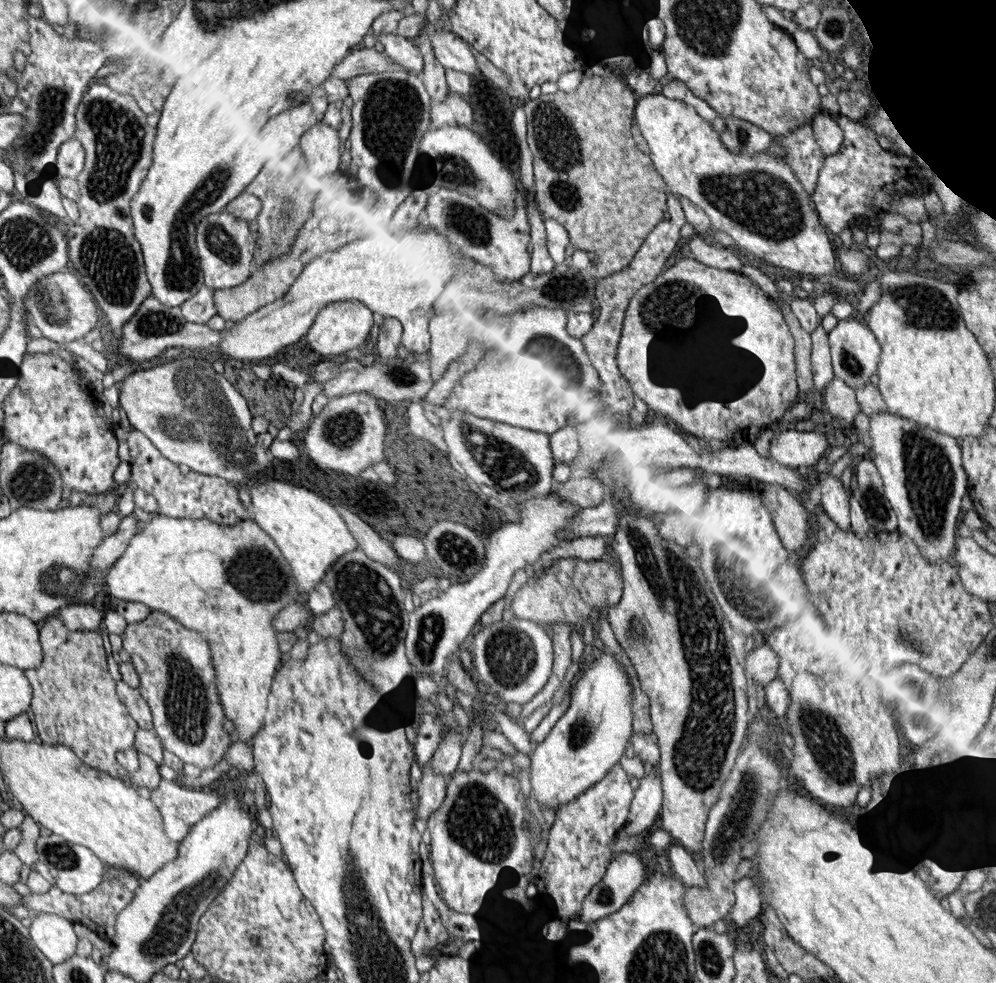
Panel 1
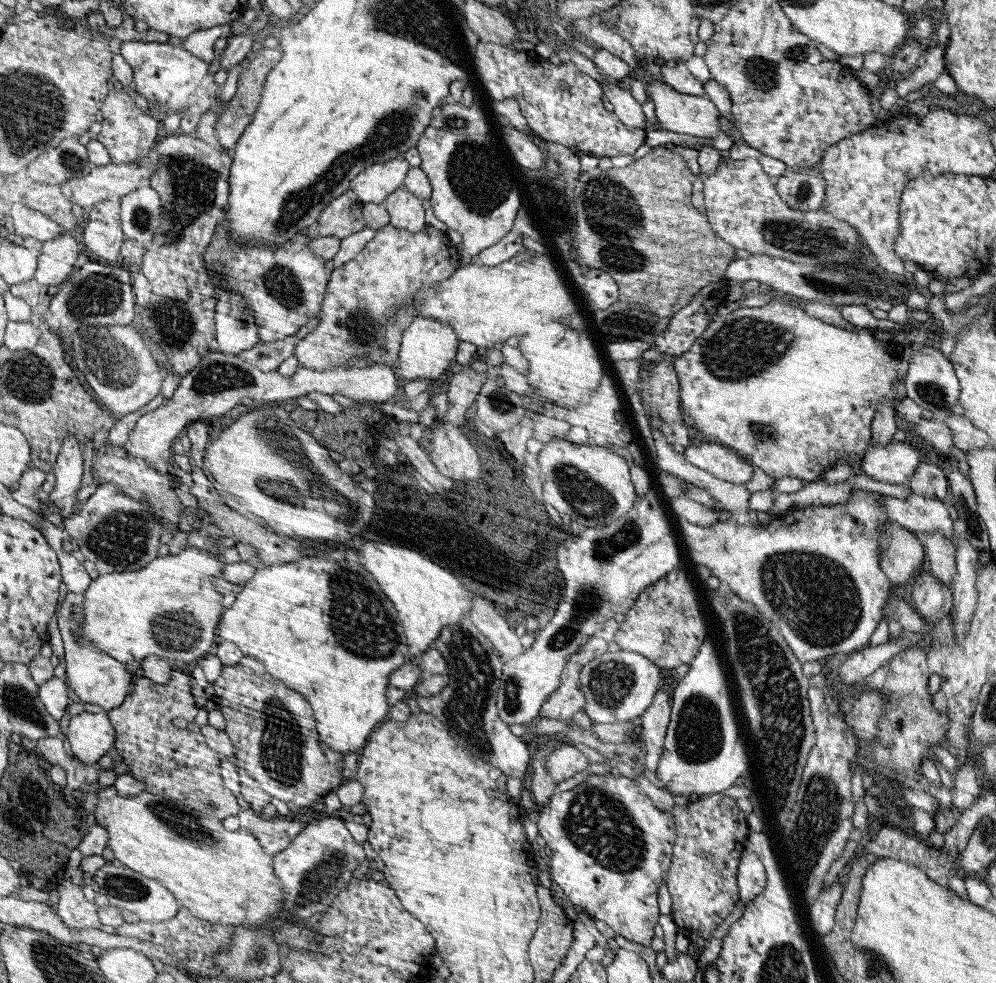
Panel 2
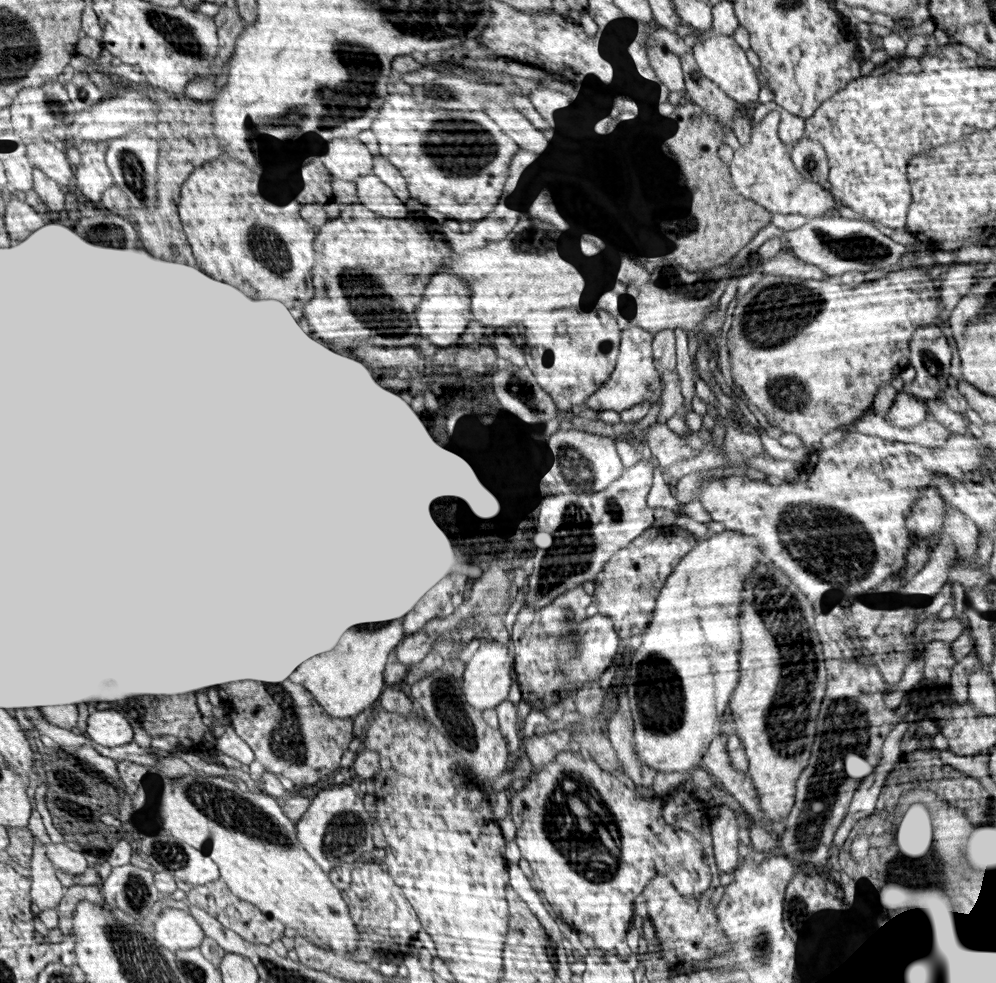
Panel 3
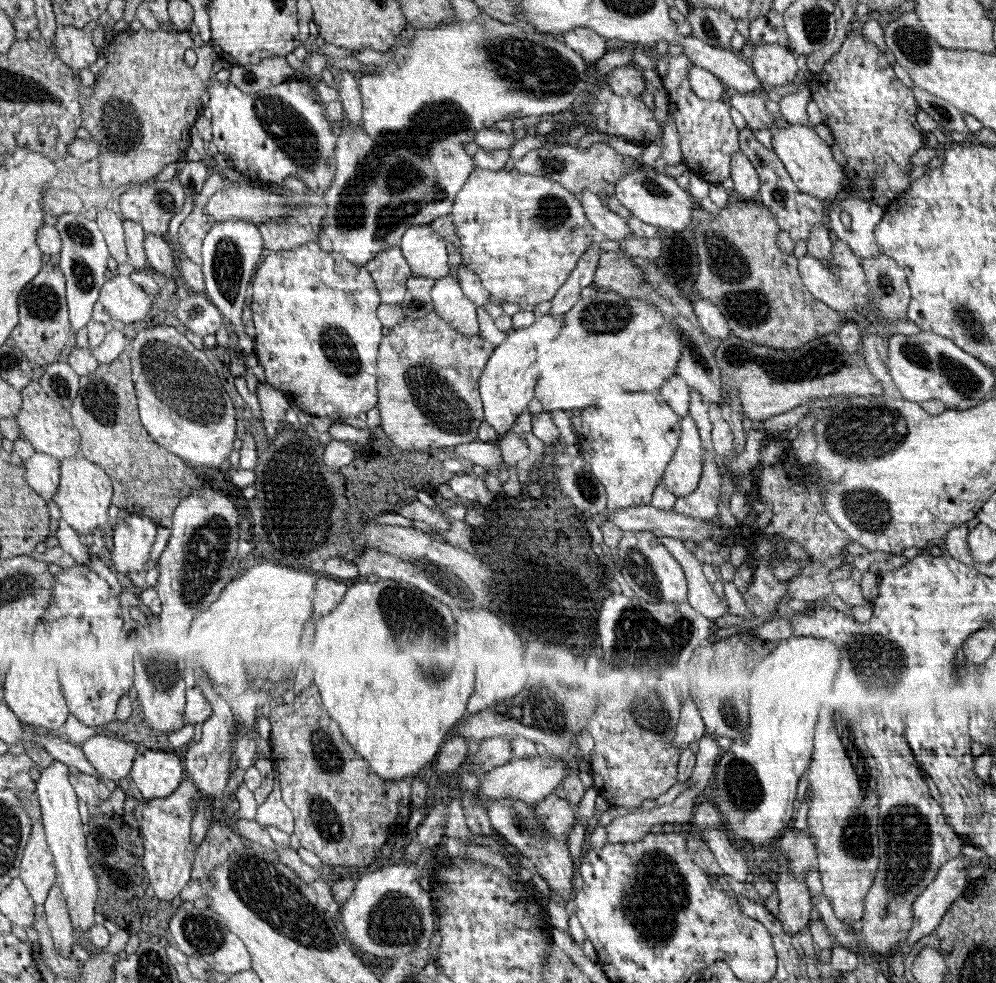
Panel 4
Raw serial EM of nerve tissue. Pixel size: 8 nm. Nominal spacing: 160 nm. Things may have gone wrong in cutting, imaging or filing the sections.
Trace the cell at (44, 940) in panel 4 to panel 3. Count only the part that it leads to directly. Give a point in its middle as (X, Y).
(21, 849)

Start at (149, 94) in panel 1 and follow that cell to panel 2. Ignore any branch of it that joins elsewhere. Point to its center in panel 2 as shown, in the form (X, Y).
(232, 123)

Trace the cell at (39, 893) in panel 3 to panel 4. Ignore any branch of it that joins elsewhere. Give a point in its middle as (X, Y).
(56, 911)

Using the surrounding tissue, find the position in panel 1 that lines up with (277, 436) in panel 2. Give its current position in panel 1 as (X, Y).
(210, 389)

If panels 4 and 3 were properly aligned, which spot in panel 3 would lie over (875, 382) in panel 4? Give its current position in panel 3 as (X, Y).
(804, 270)

